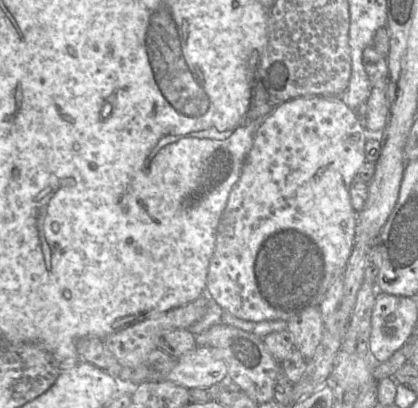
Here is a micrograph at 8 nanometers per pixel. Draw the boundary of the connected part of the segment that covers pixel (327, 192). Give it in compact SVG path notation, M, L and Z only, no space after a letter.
M303 96L273 108L255 131L240 178L230 193L216 230L216 245L208 266L206 292L223 311L240 320L257 323L277 320L287 322L310 308L319 308L332 283L343 277L355 244L358 212L351 205L350 185L359 168L366 162L364 151L366 141L366 130L362 119L342 101L340 96Z

